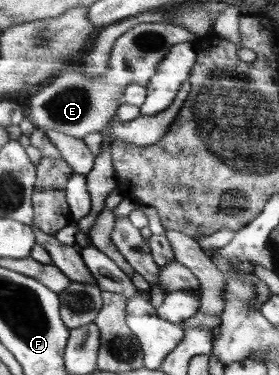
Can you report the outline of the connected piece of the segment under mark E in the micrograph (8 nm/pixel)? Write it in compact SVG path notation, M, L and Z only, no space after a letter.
M172 23L137 24L122 34L110 48L109 67L104 74L86 77L82 66L61 71L50 84L36 90L31 96L28 118L37 129L63 132L78 139L102 132L110 120L117 118L124 102L122 96L126 85L138 83L146 86L170 48L176 44L193 42L196 38L196 34Z

